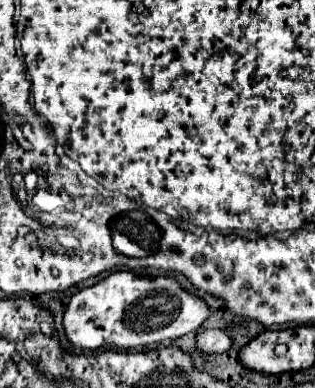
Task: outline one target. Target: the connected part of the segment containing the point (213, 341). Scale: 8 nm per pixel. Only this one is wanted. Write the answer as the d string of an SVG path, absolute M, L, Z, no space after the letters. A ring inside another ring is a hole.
M206 329L196 335L198 351L208 353L208 355L216 355L216 353L226 351L230 347L230 343L232 343L230 337L218 329Z

